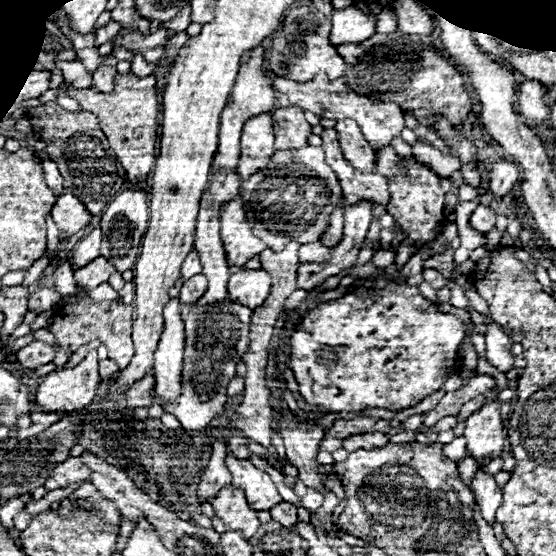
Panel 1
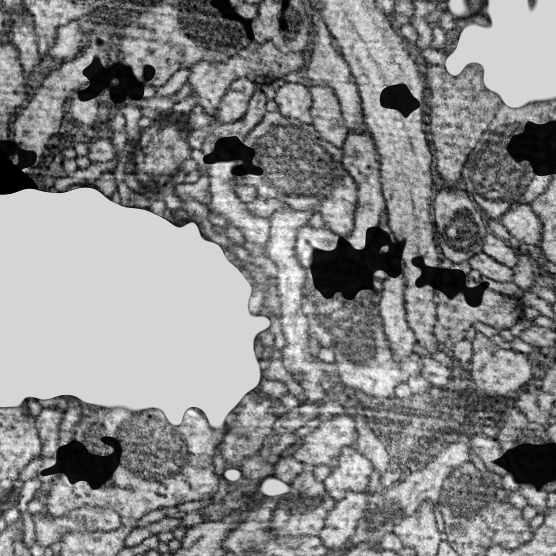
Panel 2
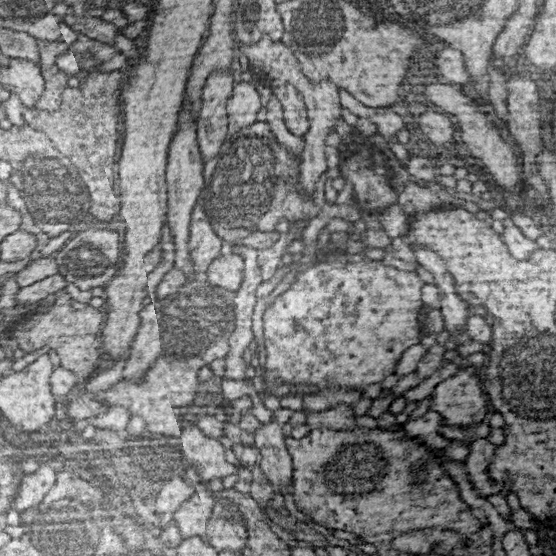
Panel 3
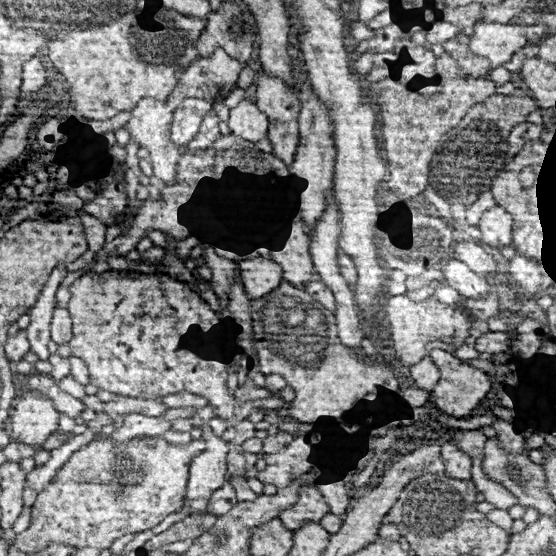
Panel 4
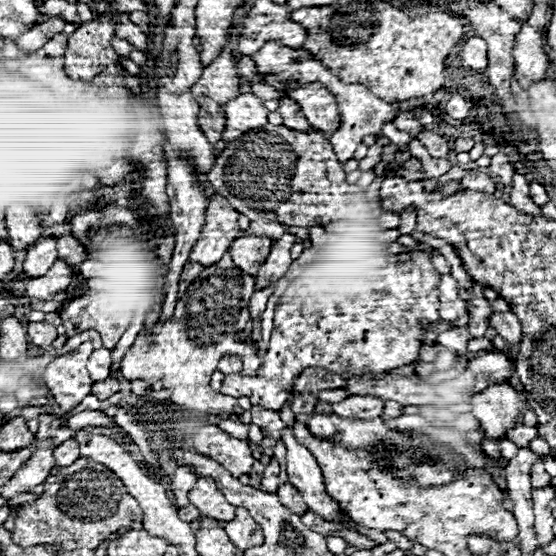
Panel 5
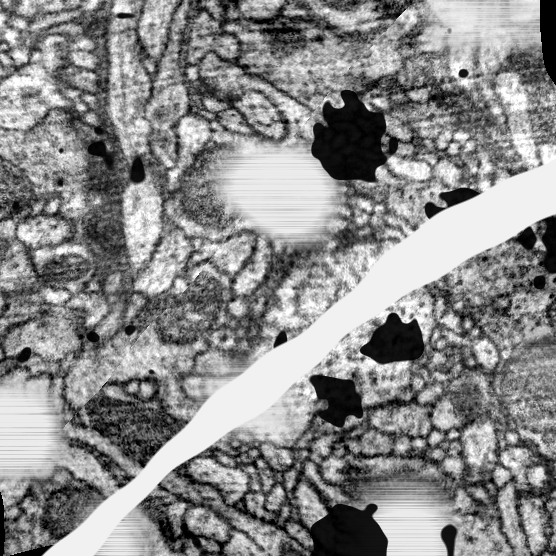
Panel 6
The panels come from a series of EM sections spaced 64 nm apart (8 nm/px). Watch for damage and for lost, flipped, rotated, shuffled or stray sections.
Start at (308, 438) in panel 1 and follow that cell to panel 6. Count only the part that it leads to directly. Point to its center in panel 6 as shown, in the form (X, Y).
(311, 506)

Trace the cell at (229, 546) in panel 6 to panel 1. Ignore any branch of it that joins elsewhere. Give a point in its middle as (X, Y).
(276, 550)

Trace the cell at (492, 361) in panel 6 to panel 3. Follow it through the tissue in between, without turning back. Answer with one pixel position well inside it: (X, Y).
(481, 333)

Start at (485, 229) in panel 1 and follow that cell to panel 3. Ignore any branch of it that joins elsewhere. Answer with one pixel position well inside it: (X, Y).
(421, 168)

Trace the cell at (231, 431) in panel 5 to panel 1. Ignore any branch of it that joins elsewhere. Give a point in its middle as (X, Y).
(239, 448)

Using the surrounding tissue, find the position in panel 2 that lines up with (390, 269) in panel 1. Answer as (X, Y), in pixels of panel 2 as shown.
(176, 211)

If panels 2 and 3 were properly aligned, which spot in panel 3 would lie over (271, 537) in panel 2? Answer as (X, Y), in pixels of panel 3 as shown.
(253, 551)

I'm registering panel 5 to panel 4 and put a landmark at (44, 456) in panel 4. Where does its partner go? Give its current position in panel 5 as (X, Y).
(484, 437)

